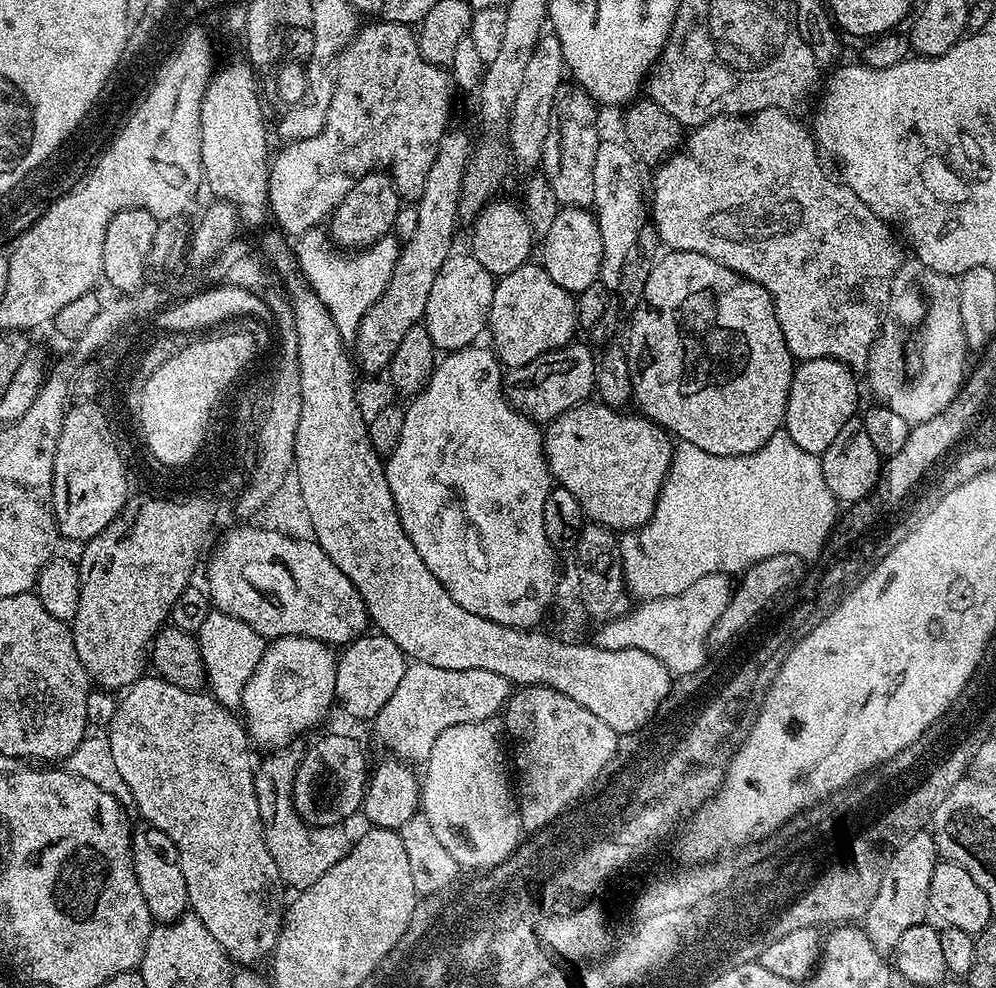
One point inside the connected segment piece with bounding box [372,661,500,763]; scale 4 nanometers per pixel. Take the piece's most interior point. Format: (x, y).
(430, 699)

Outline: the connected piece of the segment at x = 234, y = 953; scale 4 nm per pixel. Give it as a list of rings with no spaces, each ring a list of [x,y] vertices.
[[[157,674],[141,676],[121,696],[124,697],[119,697],[112,720],[106,724],[106,735],[110,742],[111,753],[114,754],[115,763],[119,767],[123,781],[130,786],[130,791],[134,794],[141,817],[158,830],[162,830],[162,834],[166,834],[178,850],[182,878],[186,878],[188,887],[188,903],[191,911],[210,930],[210,934],[214,934],[214,938],[218,938],[218,942],[228,951],[229,957],[237,965],[256,966],[259,960],[267,961],[276,950],[276,943],[280,938],[280,928],[284,924],[285,909],[282,904],[280,908],[280,891],[285,891],[286,885],[280,879],[278,866],[274,866],[274,858],[270,858],[270,850],[266,850],[264,827],[262,818],[258,814],[254,760],[252,764],[253,749],[250,747],[247,727],[242,723],[241,717],[240,720],[236,717],[237,713],[233,709],[216,703],[215,696],[205,694],[203,691],[190,692],[179,686],[171,685]]]

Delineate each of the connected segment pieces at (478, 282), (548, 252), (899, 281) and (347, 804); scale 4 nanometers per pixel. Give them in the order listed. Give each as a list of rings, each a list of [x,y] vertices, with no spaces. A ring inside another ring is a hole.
[[[467,251],[459,252],[442,262],[442,270],[438,270],[438,278],[434,278],[434,287],[430,289],[430,298],[426,298],[422,321],[437,349],[445,353],[475,345],[483,332],[485,335],[496,289],[496,280],[486,266]]]
[[[584,206],[561,207],[554,224],[542,236],[544,260],[542,267],[562,290],[579,294],[599,281],[599,268],[602,266],[602,236],[595,215]]]
[[[915,258],[905,259],[892,280],[890,303],[884,310],[880,334],[868,355],[866,373],[868,384],[876,395],[875,403],[906,418],[909,426],[926,422],[926,418],[934,418],[934,414],[942,414],[942,410],[946,410],[960,389],[965,387],[966,373],[970,368],[968,355],[970,349],[963,330],[957,277],[943,276]]]
[[[324,736],[317,744],[308,748],[308,753],[300,756],[300,764],[296,768],[296,777],[292,787],[292,801],[296,812],[308,824],[316,828],[331,828],[343,825],[352,815],[359,813],[364,807],[364,796],[370,779],[370,764],[360,749],[360,744],[352,736]]]

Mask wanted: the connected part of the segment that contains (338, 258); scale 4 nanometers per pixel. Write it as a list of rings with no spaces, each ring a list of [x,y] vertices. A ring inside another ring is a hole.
[[[315,227],[299,237],[295,241],[296,248],[294,244],[294,256],[308,287],[318,294],[318,298],[330,310],[345,341],[352,342],[355,341],[362,318],[374,306],[374,302],[382,298],[394,274],[394,266],[400,256],[402,244],[395,235],[389,234],[374,242],[369,248],[353,251],[353,256],[343,256],[340,253],[343,251],[333,243],[329,233],[320,231],[322,230],[319,227]]]

